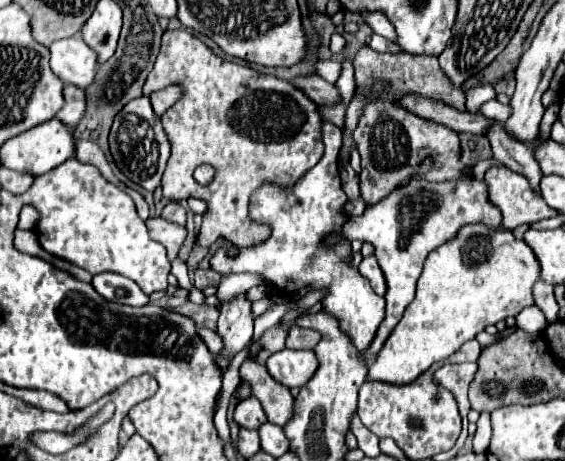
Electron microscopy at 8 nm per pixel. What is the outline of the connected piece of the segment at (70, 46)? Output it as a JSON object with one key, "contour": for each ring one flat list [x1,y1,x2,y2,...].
{"contour":[[81,35,65,37,53,41,49,45,51,51,51,71,67,85,75,87,89,87,95,75,95,55,89,45,81,39]]}

